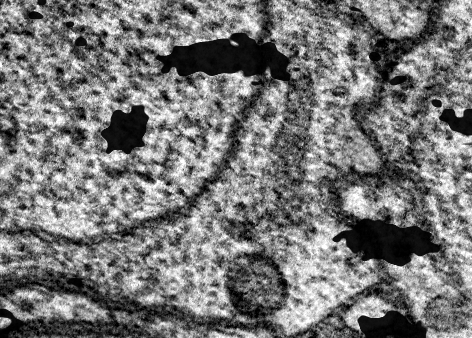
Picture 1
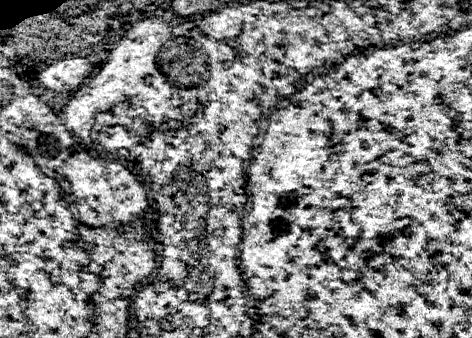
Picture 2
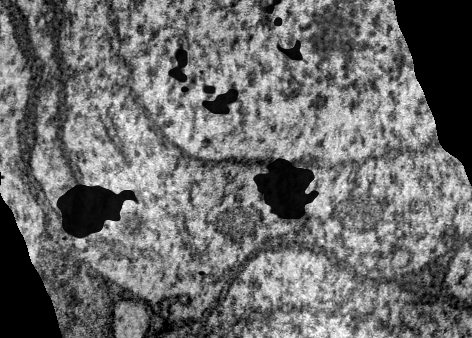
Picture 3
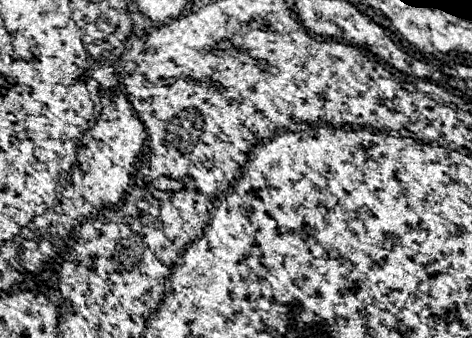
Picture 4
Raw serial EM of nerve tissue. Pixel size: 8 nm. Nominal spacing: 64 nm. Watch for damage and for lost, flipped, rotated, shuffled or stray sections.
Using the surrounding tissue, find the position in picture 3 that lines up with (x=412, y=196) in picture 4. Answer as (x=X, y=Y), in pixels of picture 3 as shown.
(x=168, y=11)

